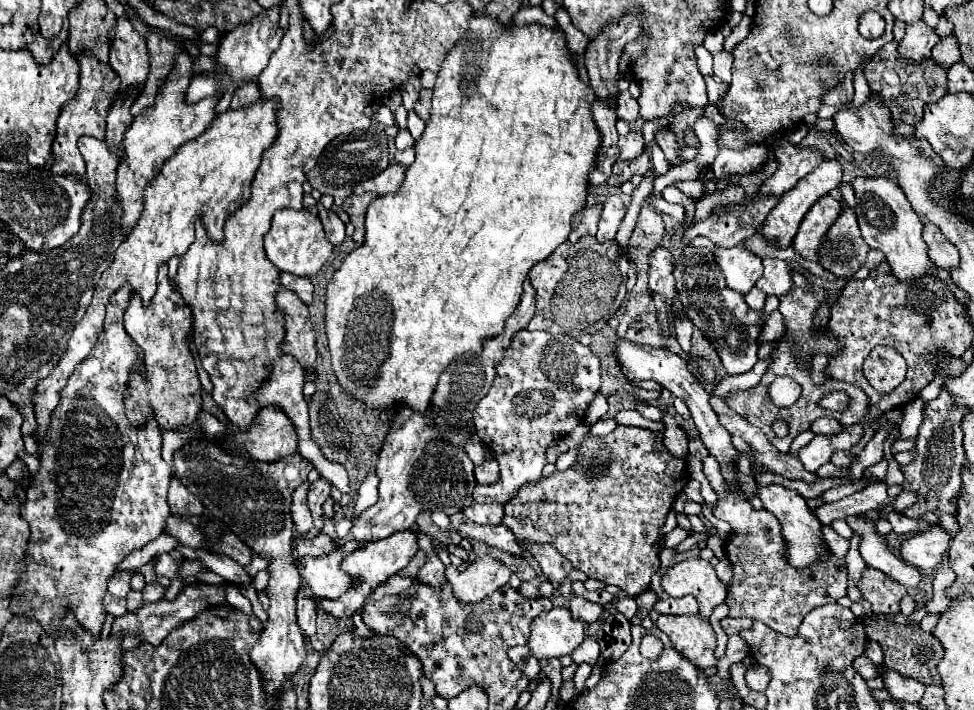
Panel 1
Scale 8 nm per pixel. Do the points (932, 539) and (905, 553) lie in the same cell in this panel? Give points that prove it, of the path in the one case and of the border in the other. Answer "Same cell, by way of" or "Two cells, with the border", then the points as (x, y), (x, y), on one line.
Same cell, by way of (919, 545)

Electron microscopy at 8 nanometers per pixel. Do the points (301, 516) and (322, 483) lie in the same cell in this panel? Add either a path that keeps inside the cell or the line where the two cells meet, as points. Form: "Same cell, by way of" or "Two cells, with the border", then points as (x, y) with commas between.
Two cells, with the border (300, 534), (304, 534), (313, 528), (313, 517), (307, 505), (307, 494), (311, 484)

